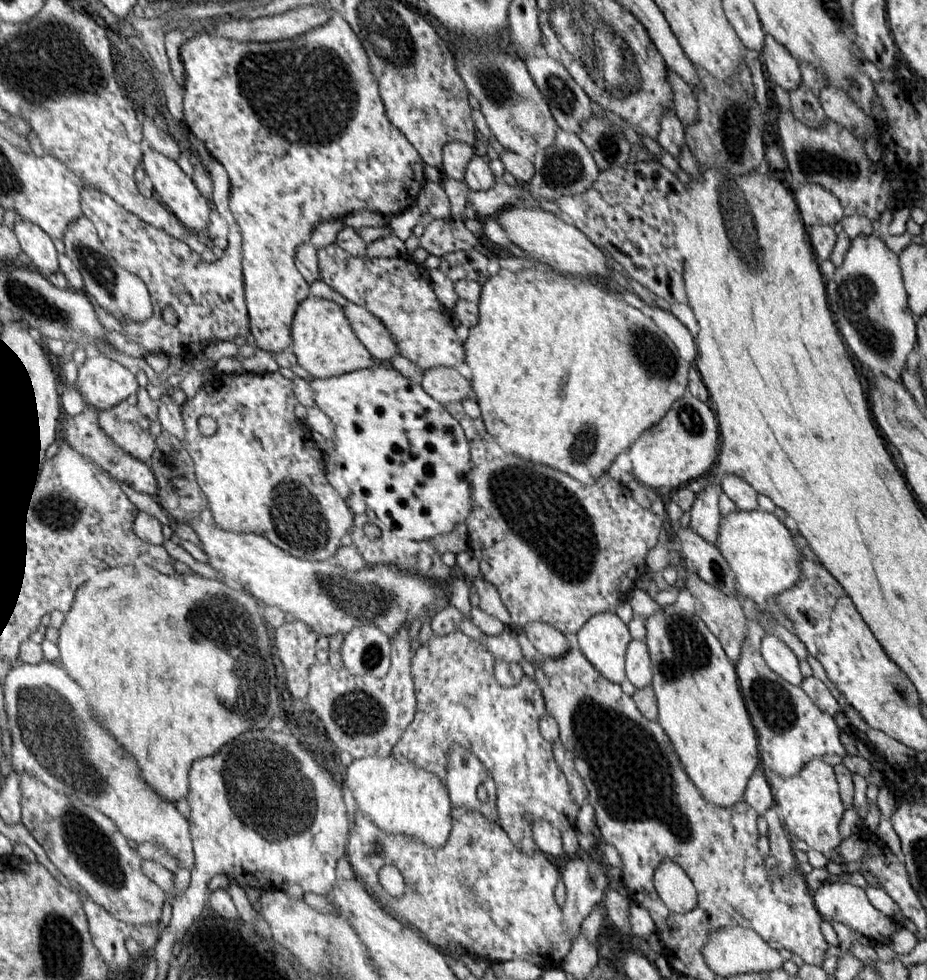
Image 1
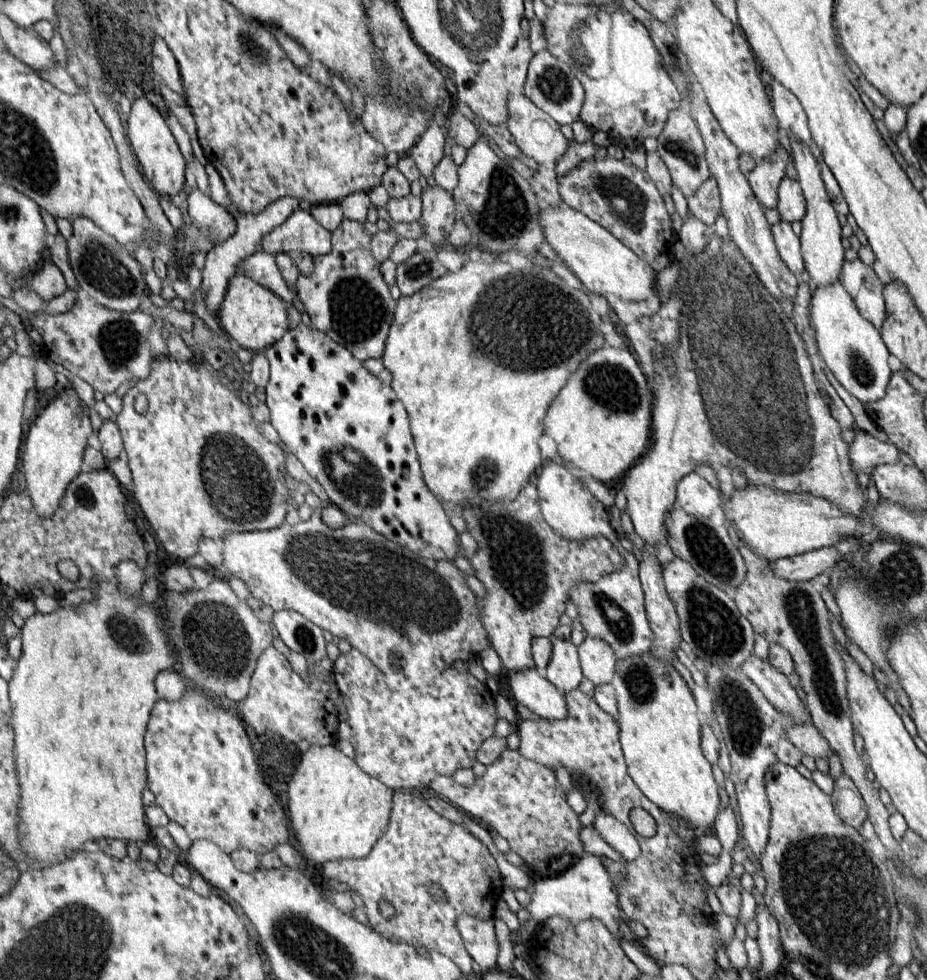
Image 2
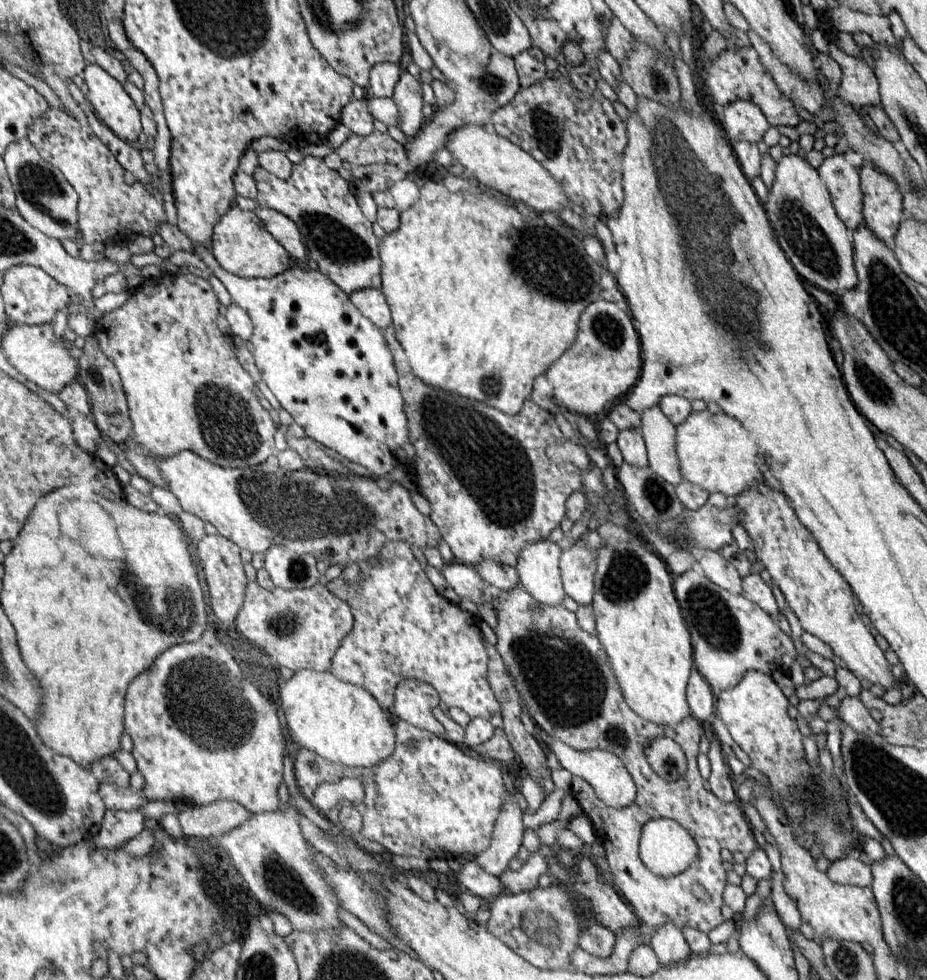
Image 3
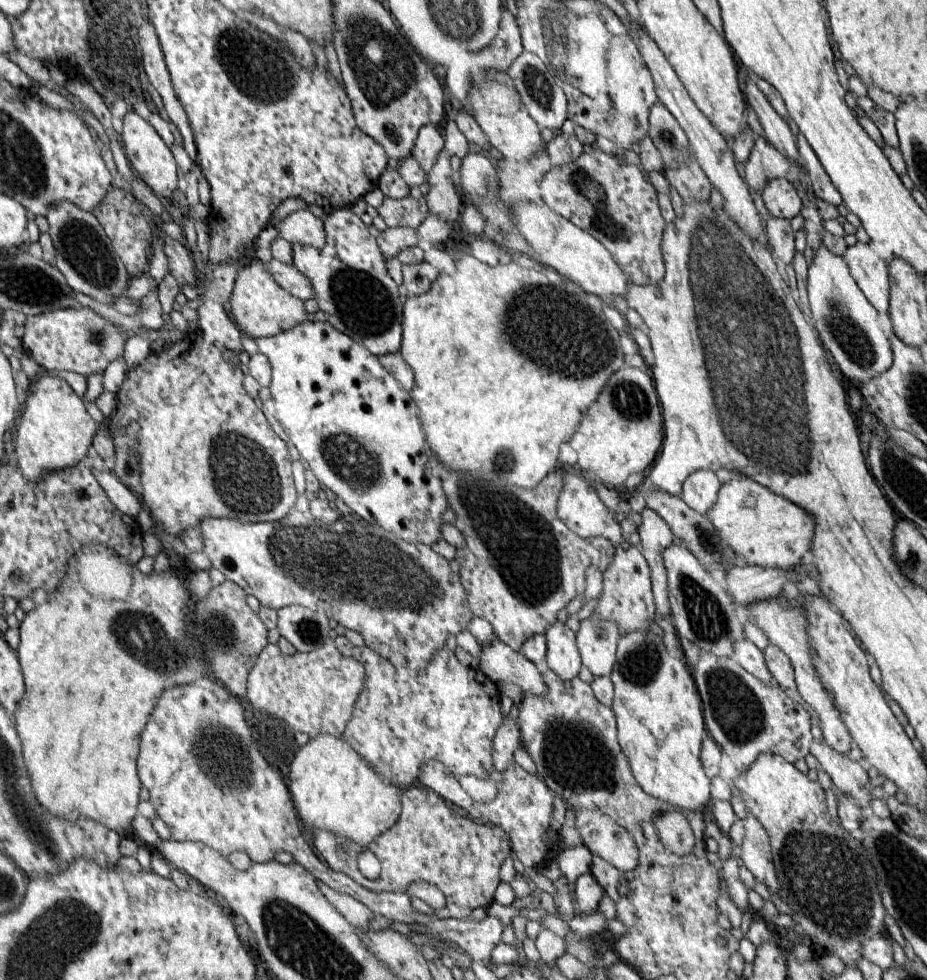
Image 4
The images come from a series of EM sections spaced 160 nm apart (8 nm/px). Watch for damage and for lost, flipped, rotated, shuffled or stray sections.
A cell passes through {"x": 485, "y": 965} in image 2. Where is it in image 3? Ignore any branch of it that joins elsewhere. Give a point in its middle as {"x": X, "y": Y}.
{"x": 507, "y": 843}

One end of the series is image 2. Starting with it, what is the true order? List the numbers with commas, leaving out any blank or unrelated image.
2, 4, 3, 1

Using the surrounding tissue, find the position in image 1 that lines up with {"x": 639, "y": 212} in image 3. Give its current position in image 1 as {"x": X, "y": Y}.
{"x": 715, "y": 303}

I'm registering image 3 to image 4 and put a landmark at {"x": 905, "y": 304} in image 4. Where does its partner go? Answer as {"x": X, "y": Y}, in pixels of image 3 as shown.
{"x": 874, "y": 226}

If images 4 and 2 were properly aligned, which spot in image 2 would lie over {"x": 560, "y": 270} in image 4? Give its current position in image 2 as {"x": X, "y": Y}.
{"x": 557, "y": 255}

